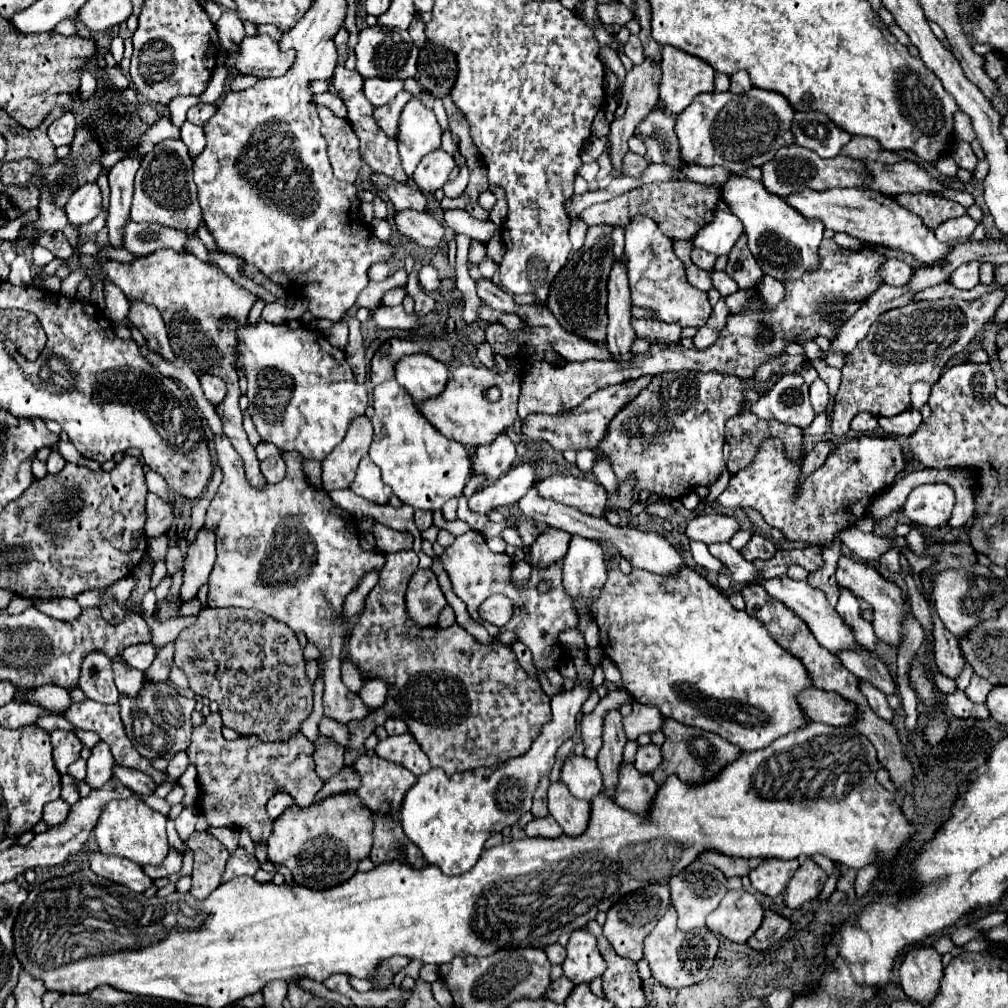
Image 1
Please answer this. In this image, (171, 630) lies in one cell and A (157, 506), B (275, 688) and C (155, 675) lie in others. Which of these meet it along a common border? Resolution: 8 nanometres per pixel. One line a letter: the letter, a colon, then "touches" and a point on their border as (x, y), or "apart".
A: apart
B: touches (184, 628)
C: touches (164, 644)

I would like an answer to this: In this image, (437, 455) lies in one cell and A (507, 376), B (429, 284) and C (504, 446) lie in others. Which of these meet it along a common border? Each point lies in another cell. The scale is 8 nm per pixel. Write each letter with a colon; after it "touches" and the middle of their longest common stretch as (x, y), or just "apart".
A: touches (437, 429)
B: apart
C: touches (471, 460)

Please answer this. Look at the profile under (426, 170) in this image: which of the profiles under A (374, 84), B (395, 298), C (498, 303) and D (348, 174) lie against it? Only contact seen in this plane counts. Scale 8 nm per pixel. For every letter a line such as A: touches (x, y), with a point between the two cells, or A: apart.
A: apart
B: apart
C: apart
D: apart

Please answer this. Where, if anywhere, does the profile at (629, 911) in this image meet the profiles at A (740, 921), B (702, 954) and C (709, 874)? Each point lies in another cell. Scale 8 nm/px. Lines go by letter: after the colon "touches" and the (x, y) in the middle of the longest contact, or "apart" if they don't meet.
A: apart
B: touches (651, 931)
C: touches (669, 894)

